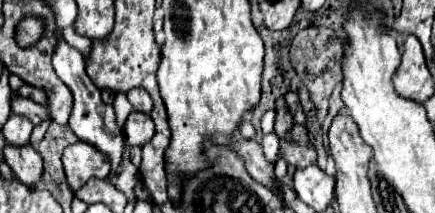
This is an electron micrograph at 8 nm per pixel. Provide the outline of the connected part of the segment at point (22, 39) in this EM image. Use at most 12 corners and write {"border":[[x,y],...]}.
{"border":[[24,18],[16,40],[20,46],[32,46],[40,40],[42,22]]}

